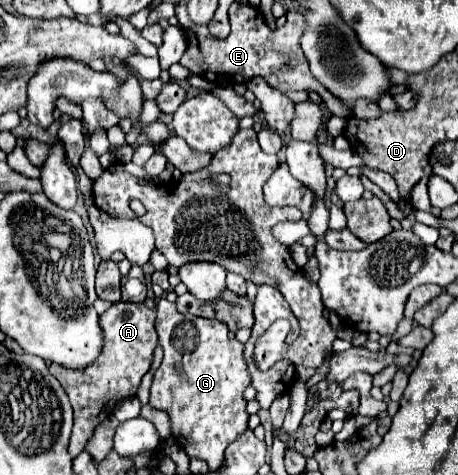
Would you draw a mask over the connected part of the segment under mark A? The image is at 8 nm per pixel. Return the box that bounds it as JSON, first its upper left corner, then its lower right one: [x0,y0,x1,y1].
[49,302,157,458]

